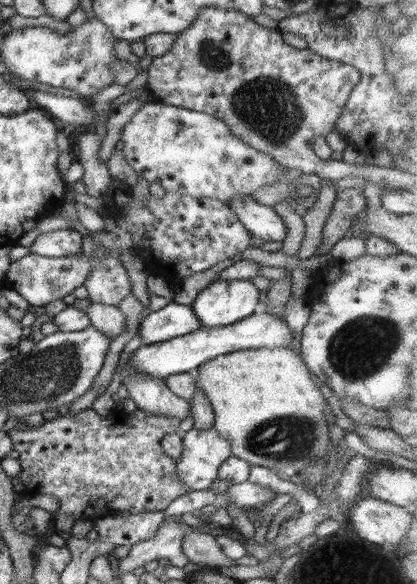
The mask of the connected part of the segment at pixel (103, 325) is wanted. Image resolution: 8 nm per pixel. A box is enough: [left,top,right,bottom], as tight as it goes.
[85,302,126,340]

